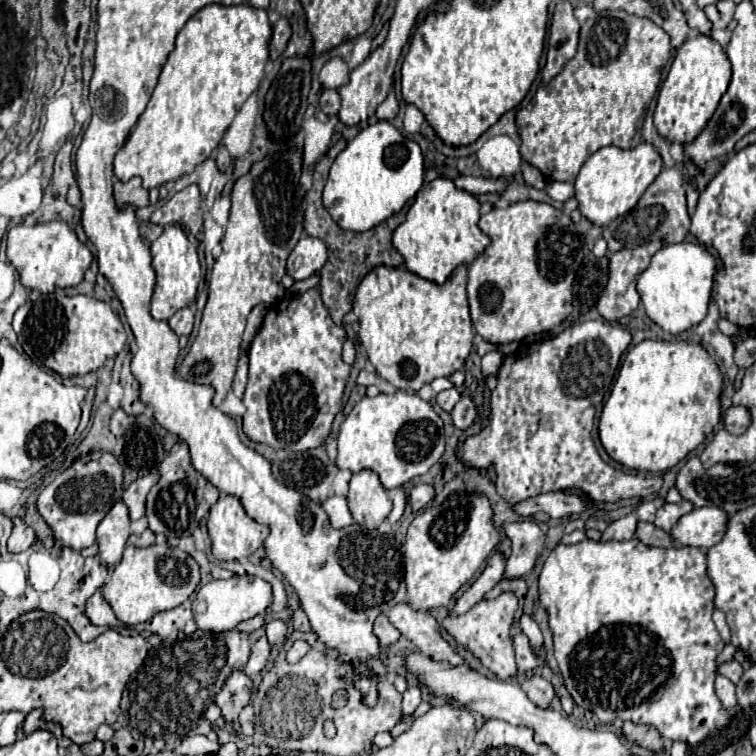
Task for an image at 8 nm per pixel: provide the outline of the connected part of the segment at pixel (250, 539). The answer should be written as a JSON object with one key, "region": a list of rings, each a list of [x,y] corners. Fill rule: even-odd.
{"region":[[[220,496],[218,502],[210,508],[208,514],[208,534],[212,540],[212,554],[218,560],[238,560],[254,554],[266,540],[268,528],[254,522],[242,508],[240,500],[236,496]]]}

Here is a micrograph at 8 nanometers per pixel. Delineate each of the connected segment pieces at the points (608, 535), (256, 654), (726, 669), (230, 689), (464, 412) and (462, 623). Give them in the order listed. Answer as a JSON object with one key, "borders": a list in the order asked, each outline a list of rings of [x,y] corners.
{"borders":[[[[660,498],[650,500],[650,502],[642,502],[642,504],[640,504],[640,510],[634,510],[632,514],[614,520],[614,522],[604,530],[602,540],[606,542],[606,540],[630,540],[630,538],[634,538],[638,520],[640,520],[640,518],[646,518],[650,510],[652,510],[652,514],[654,514],[660,504],[662,504]]],[[[260,636],[260,638],[254,642],[252,656],[250,656],[244,672],[246,672],[248,676],[260,674],[260,672],[266,668],[266,664],[268,664],[268,656],[270,656],[270,644],[268,644],[266,636]]],[[[730,660],[730,662],[724,662],[718,666],[718,672],[726,678],[730,678],[732,682],[738,682],[740,676],[742,676],[742,666],[736,662],[736,660]]],[[[234,670],[226,678],[222,690],[216,694],[214,704],[222,710],[224,722],[232,724],[242,712],[242,708],[248,706],[250,696],[252,696],[252,680],[242,670]]],[[[462,396],[462,398],[458,400],[458,404],[454,406],[454,410],[452,410],[454,426],[456,426],[458,430],[466,430],[466,428],[472,426],[474,418],[476,418],[476,410],[474,410],[472,398],[470,398],[470,396]]],[[[502,592],[494,600],[482,600],[474,608],[470,608],[466,614],[460,616],[448,616],[442,626],[456,638],[456,642],[464,648],[468,648],[490,672],[494,672],[498,678],[512,678],[516,676],[516,662],[514,662],[514,650],[510,640],[510,626],[514,622],[514,614],[518,608],[518,598],[514,592]]]]}

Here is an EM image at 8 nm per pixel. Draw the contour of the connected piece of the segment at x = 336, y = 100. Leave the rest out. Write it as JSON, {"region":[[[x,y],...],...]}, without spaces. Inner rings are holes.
{"region":[[[324,90],[320,94],[320,108],[326,116],[336,116],[340,110],[340,94],[338,90]]]}

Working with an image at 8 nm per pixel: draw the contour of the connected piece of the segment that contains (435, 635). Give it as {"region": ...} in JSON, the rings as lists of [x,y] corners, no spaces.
{"region":[[[406,602],[388,610],[388,620],[406,636],[422,654],[434,662],[448,662],[448,666],[468,666],[464,656],[438,630],[438,622],[428,612],[416,612]]]}

